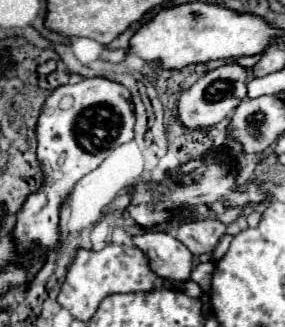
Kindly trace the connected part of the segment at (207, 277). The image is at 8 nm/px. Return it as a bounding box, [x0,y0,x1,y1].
[190,262,214,292]

